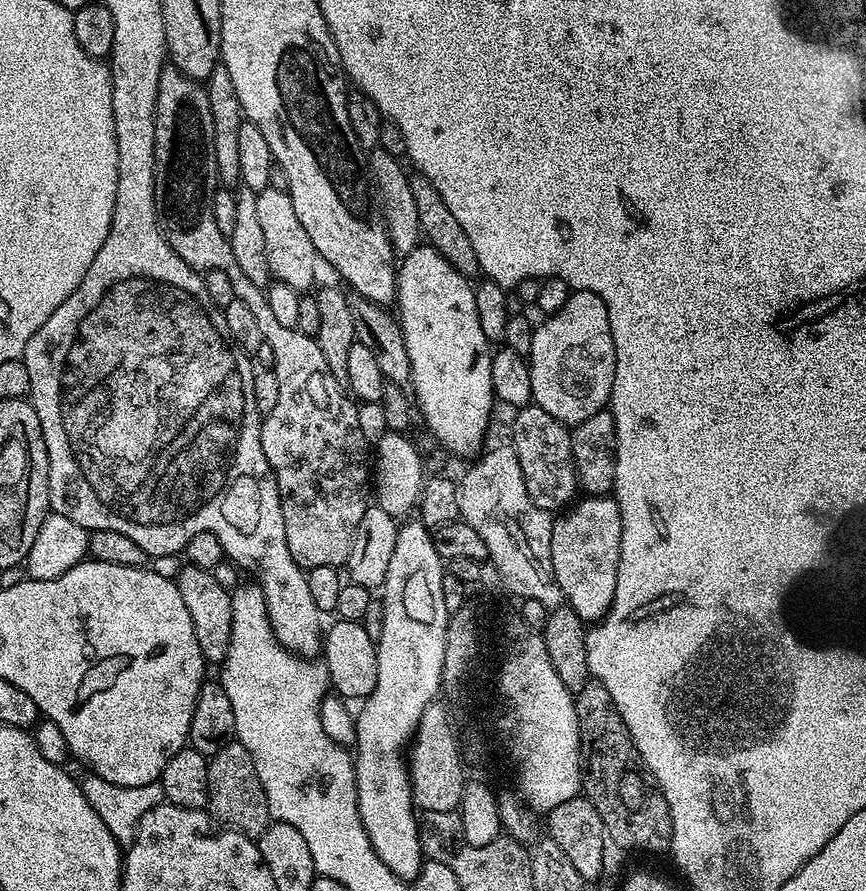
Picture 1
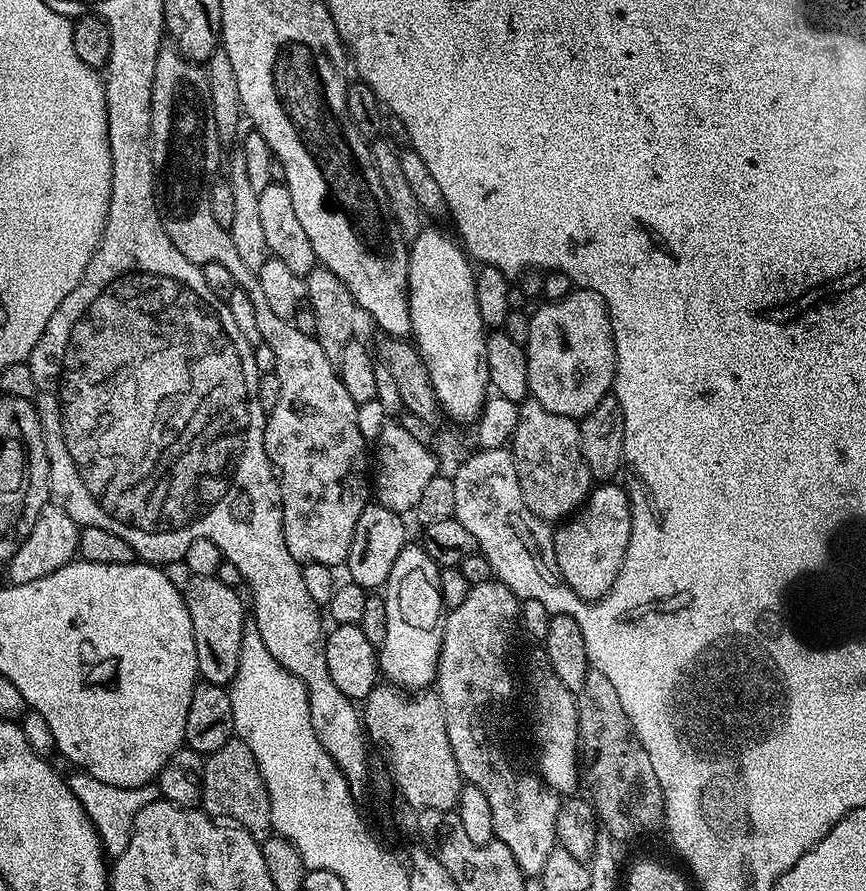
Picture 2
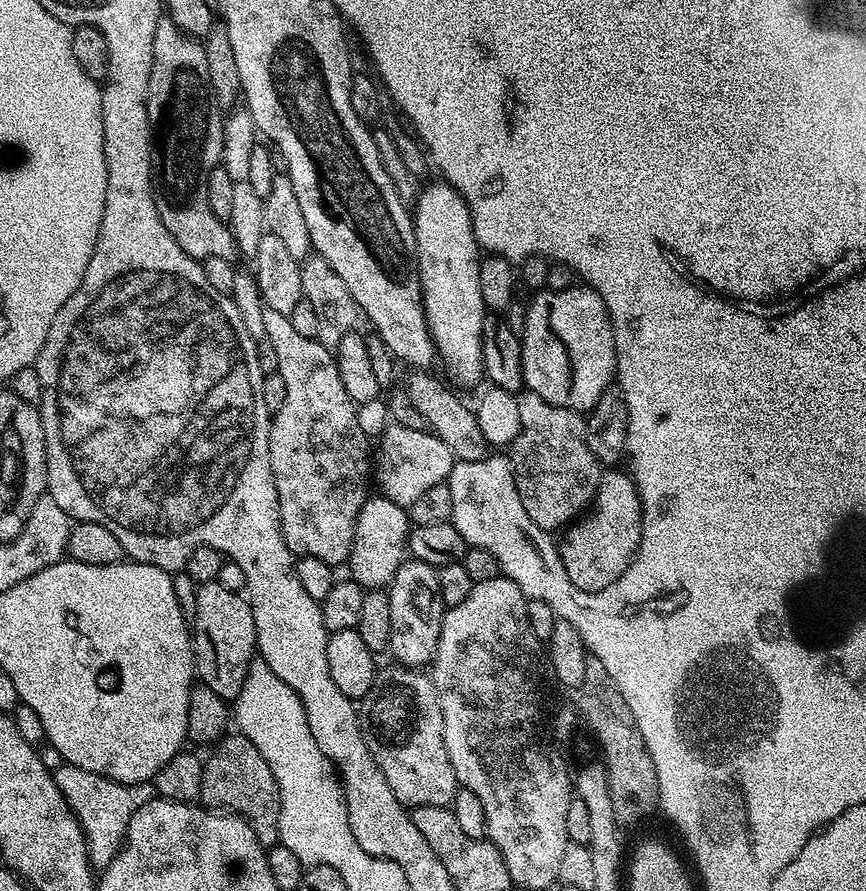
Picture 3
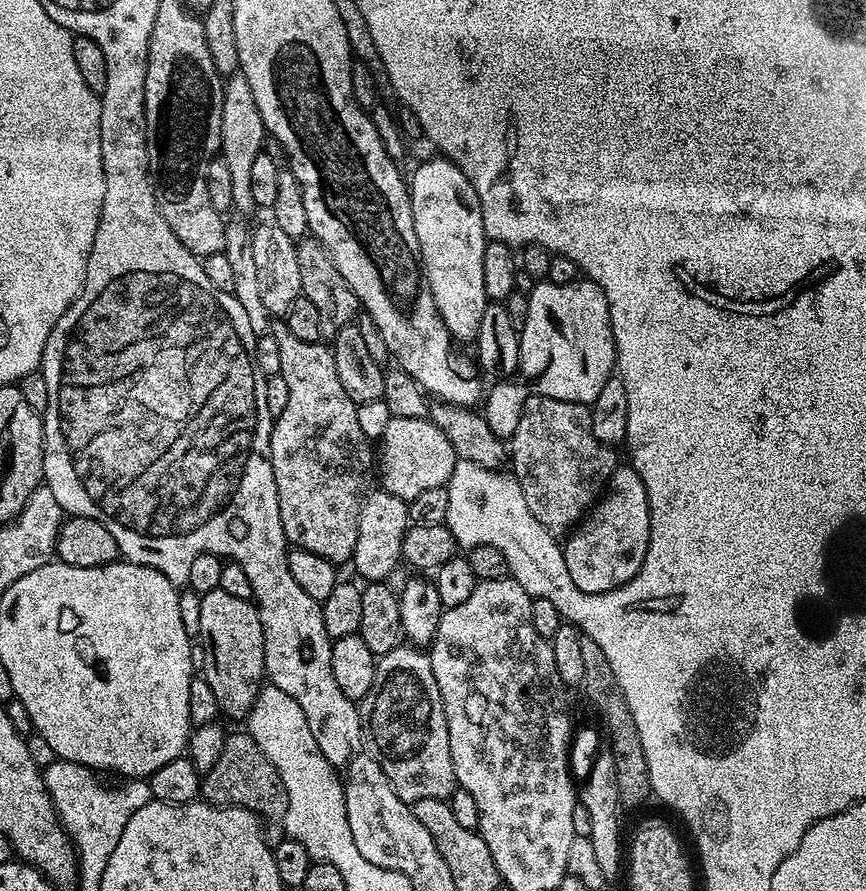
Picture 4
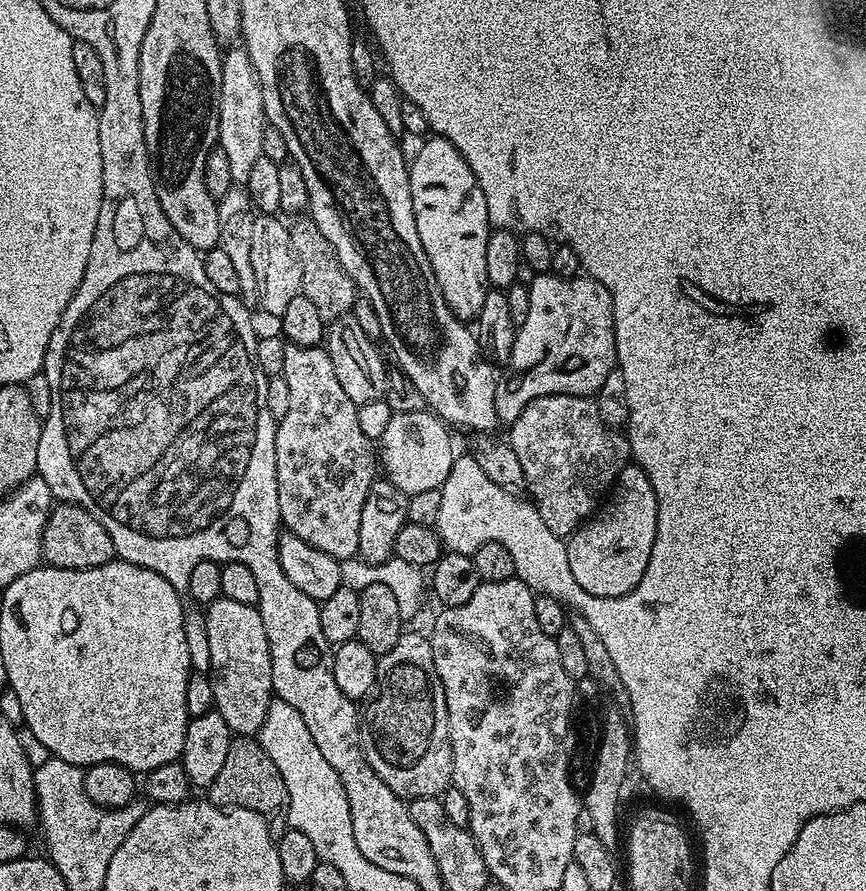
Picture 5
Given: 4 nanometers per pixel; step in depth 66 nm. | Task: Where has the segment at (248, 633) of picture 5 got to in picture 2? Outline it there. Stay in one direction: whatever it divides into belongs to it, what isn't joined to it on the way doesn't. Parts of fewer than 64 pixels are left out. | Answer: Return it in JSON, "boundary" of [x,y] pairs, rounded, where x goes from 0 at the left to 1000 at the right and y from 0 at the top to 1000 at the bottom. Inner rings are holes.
{"boundary":[[[222,646],[218,650],[217,657],[211,657],[210,663],[212,666],[212,675],[215,676],[215,685],[219,685],[219,698],[222,699],[222,706],[224,707],[224,725],[226,726],[226,733],[229,734],[229,759],[231,763],[237,763],[244,768],[258,768],[260,770],[267,769],[270,756],[275,752],[275,738],[277,737],[277,731],[279,730],[279,716],[284,708],[284,701],[282,701],[282,687],[284,691],[284,678],[277,675],[277,664],[271,660],[261,658],[260,654],[254,653],[253,649],[248,646]]]}

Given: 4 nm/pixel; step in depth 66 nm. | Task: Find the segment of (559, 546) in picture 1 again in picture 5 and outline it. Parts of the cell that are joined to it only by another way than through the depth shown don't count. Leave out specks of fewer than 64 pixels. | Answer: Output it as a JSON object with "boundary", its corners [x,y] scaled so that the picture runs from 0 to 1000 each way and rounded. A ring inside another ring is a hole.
{"boundary":[[[727,519],[716,530],[709,548],[701,565],[689,570],[654,606],[663,653],[691,671],[727,667],[727,662],[741,653],[760,590],[760,559],[746,527]]]}

